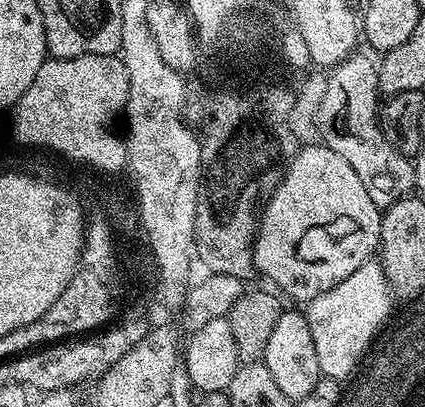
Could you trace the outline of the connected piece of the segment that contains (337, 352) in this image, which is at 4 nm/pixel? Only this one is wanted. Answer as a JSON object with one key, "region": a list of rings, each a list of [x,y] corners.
{"region":[[[378,259],[366,260],[349,278],[337,282],[305,308],[309,334],[313,334],[313,350],[317,350],[319,371],[342,376],[358,359],[366,357],[372,347],[373,334],[388,323],[393,309],[391,284]]]}

